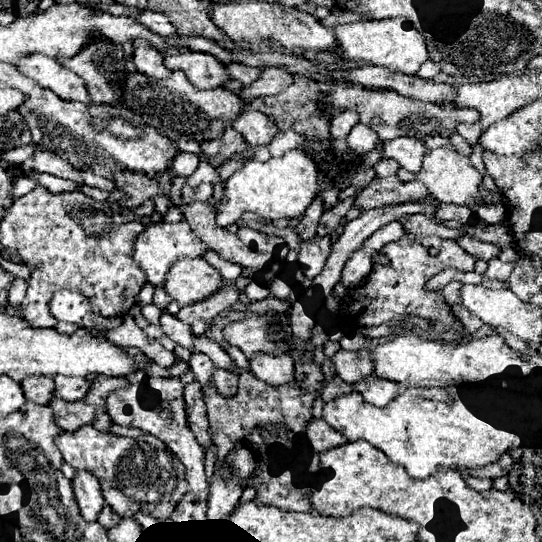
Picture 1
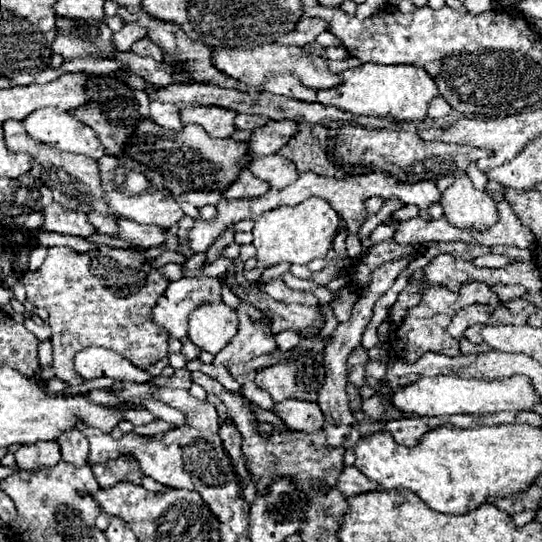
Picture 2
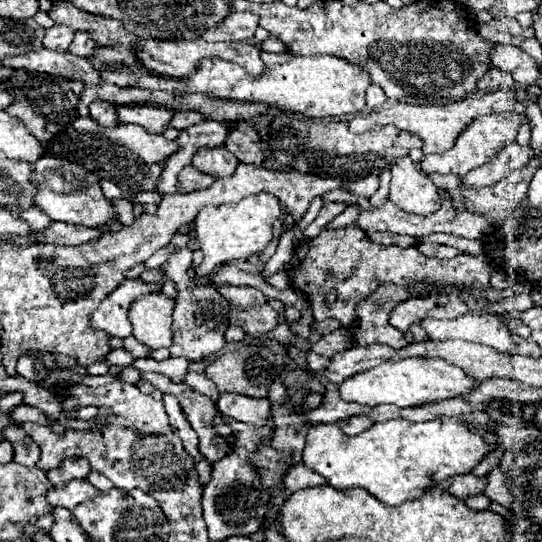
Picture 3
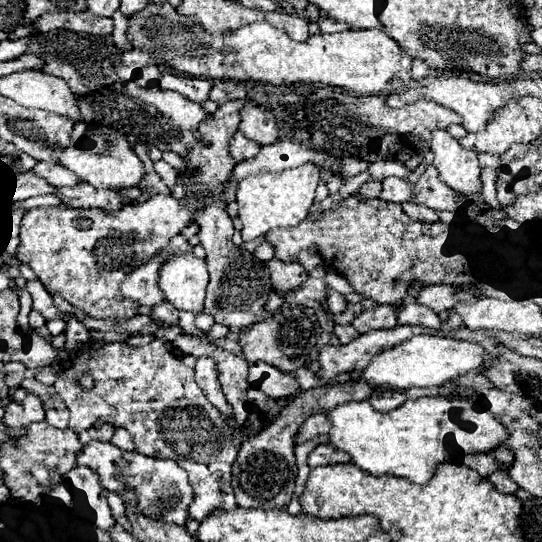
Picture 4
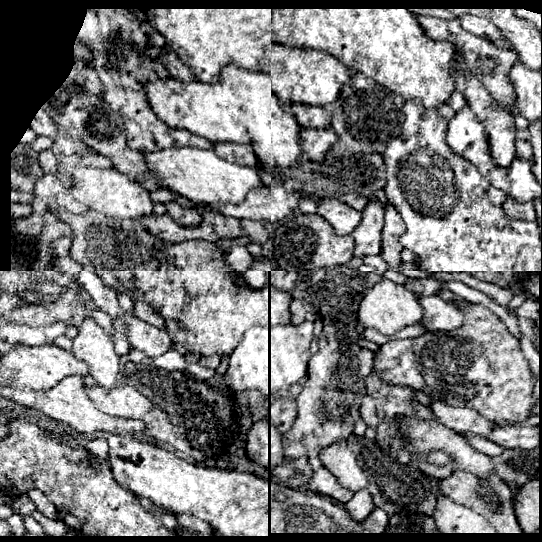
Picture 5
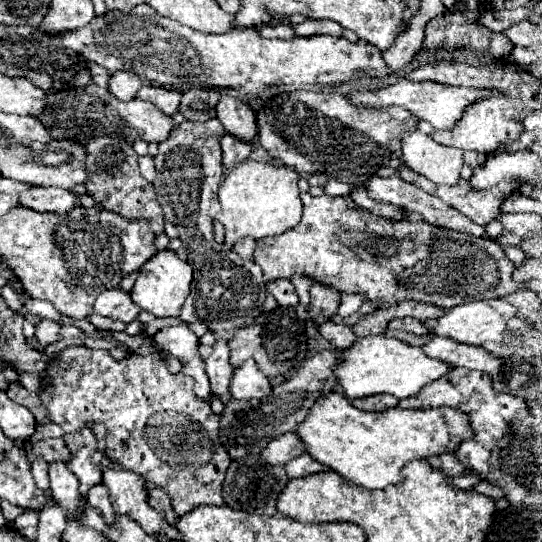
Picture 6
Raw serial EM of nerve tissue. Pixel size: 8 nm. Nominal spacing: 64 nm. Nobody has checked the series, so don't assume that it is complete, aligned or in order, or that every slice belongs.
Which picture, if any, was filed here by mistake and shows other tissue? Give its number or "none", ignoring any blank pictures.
none

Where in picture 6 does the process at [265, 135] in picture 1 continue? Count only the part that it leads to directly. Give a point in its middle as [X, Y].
[238, 118]

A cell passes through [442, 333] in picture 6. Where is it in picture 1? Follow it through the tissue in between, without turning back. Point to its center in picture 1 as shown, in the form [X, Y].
[501, 309]

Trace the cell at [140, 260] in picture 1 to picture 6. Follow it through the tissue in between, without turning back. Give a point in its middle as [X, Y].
[113, 304]

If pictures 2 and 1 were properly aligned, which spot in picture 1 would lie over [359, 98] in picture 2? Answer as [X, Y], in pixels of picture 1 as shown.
[342, 53]

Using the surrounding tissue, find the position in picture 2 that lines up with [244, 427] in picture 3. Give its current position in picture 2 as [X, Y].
[293, 430]

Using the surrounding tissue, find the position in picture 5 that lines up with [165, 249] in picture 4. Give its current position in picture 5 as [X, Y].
[394, 336]

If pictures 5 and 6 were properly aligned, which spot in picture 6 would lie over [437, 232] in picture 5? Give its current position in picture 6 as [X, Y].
[156, 398]

